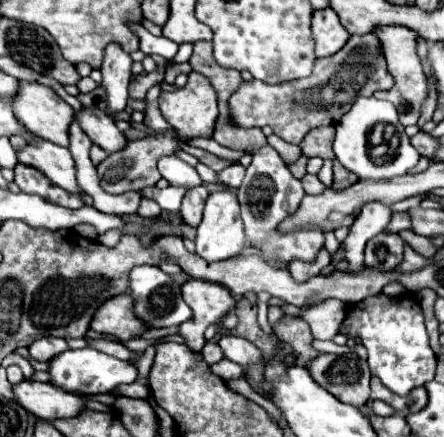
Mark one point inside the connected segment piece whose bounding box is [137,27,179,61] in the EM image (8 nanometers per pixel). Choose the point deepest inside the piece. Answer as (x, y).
(150, 45)

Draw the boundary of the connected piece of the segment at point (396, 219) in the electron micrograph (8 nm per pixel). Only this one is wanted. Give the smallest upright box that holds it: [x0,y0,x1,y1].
[387,213,411,233]

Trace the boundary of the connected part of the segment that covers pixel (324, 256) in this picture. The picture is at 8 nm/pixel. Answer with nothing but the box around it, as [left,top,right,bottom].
[289,249,331,283]

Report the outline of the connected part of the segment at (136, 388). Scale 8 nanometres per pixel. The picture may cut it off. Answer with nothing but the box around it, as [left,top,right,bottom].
[117,383,149,399]

